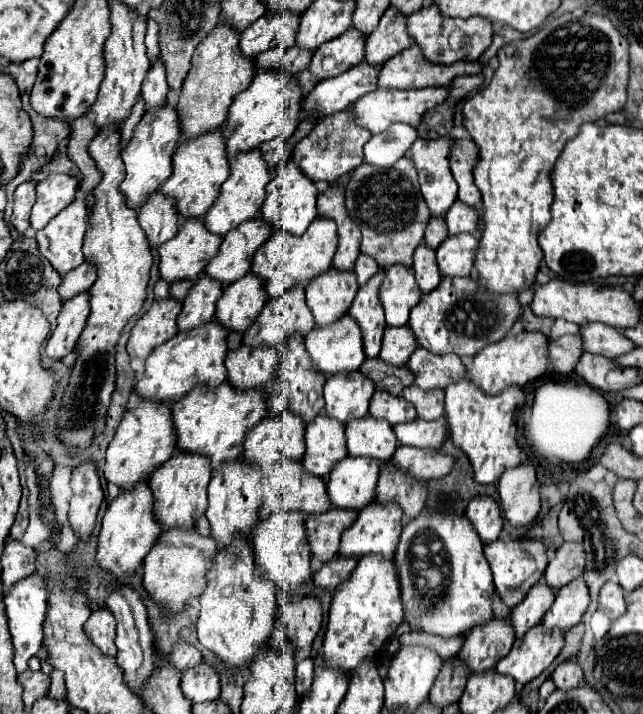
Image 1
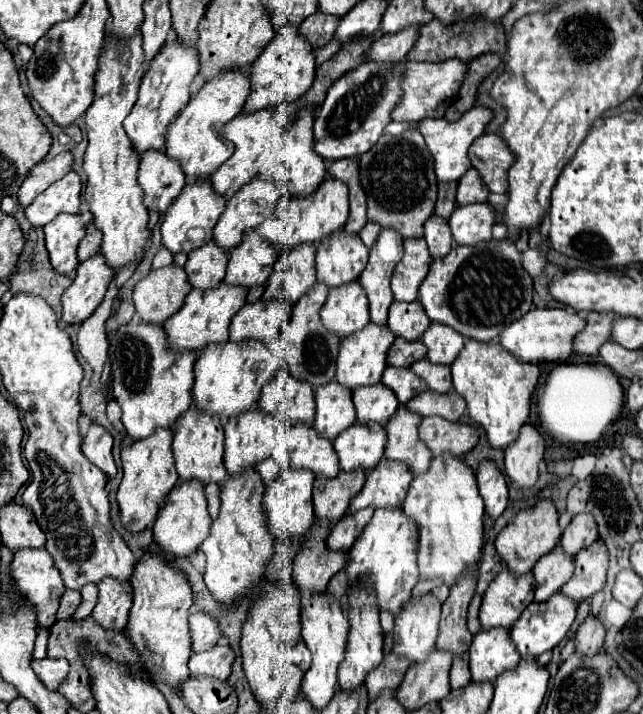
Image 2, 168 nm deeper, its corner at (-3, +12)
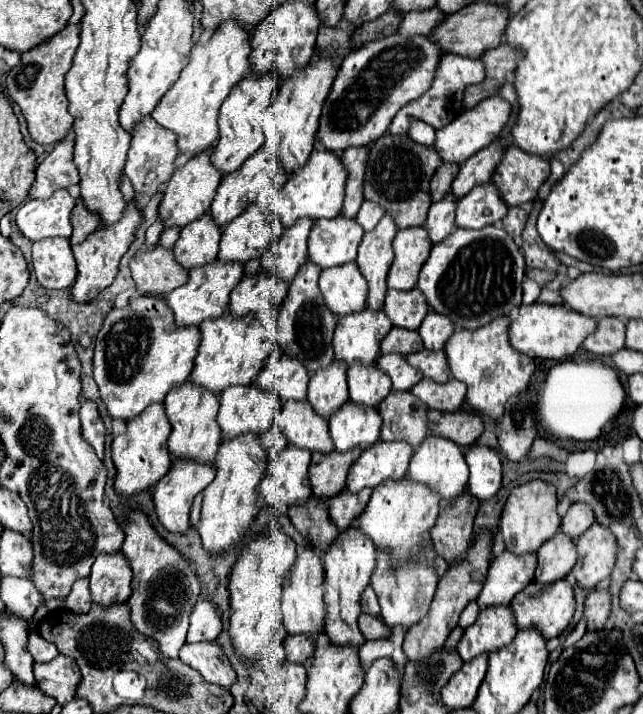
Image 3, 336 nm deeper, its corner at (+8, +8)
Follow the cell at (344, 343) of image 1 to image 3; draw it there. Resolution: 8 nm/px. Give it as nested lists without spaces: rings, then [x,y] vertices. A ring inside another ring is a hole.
[[[355,260],[353,264],[343,264],[341,268],[323,270],[319,278],[319,288],[323,292],[327,308],[335,316],[359,312],[365,308],[367,284]]]

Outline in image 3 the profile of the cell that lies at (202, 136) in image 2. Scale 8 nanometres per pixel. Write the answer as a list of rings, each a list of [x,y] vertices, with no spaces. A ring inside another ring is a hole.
[[[235,18],[221,22],[219,28],[209,34],[209,38],[195,42],[189,54],[189,62],[181,70],[179,80],[165,92],[151,114],[157,124],[177,134],[179,152],[199,154],[217,144],[217,112],[233,86],[249,72],[249,54],[249,30],[245,30]]]

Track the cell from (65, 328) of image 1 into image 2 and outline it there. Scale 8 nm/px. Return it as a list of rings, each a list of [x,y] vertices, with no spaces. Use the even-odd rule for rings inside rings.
[[[96,254],[94,258],[82,262],[72,286],[62,296],[62,322],[78,324],[92,316],[112,280],[114,272],[106,266],[102,254]]]

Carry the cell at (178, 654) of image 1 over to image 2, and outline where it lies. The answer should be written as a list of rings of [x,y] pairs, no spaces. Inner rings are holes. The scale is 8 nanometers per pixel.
[[[202,612],[190,614],[188,624],[190,624],[190,638],[192,638],[194,652],[206,652],[206,648],[216,646],[218,638],[222,636],[216,620],[212,620],[210,616],[206,616]]]

